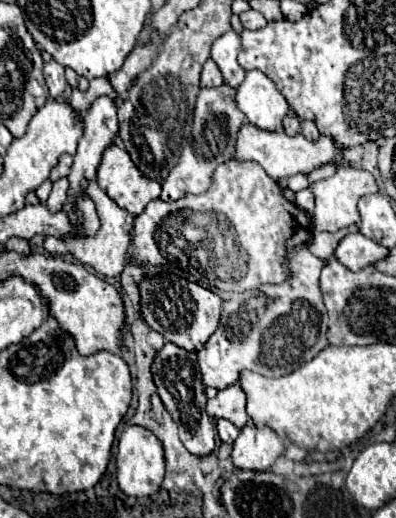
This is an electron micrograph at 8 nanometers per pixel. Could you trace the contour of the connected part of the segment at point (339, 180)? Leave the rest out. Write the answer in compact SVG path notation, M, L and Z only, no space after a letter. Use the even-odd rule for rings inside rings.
M339 167L335 175L311 183L309 189L315 195L315 213L311 217L311 221L313 221L313 233L319 233L319 231L335 233L341 227L349 227L353 223L359 223L357 201L363 195L367 195L367 193L375 193L377 191L377 183L375 183L373 175L369 171L365 171L365 169Z

